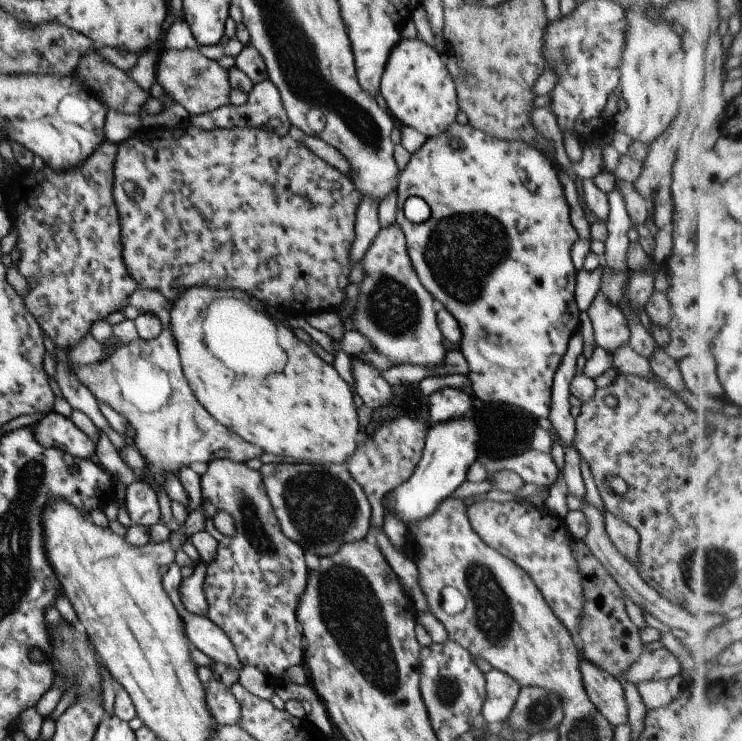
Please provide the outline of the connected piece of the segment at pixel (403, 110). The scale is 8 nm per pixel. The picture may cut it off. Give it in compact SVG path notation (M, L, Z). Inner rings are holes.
M402 38L392 50L384 73L380 93L386 101L391 116L422 135L439 136L457 121L459 103L454 80L440 56L432 46L418 38Z

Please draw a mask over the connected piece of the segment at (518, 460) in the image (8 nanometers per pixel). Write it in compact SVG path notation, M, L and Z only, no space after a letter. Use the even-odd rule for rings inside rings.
M535 449L508 459L492 459L482 456L476 461L481 463L490 474L502 470L513 471L523 482L545 488L554 485L560 474L551 454Z

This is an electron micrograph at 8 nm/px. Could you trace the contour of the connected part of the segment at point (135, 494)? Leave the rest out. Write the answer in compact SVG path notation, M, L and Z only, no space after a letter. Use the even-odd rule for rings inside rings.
M137 478L127 486L124 506L129 518L136 524L149 528L161 523L161 511L155 490L142 479Z

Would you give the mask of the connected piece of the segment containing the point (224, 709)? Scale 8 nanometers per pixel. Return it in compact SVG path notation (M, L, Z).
M214 678L205 690L207 692L205 698L216 724L238 725L241 708L232 692L221 681L216 681Z

